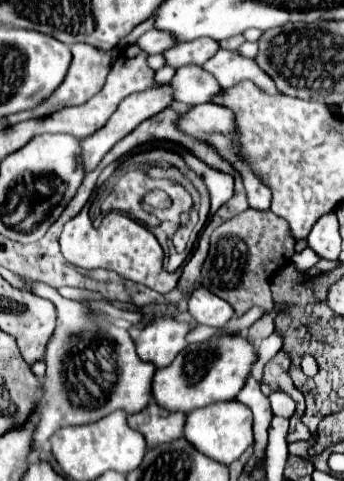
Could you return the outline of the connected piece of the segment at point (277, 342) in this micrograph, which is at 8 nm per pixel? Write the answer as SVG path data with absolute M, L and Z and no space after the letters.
M273 331L269 337L265 337L263 341L259 341L257 345L255 345L255 351L257 351L257 361L255 361L255 365L253 365L253 377L257 379L257 381L261 381L261 375L263 375L263 367L265 367L265 363L283 347L283 335L279 333L279 331Z

